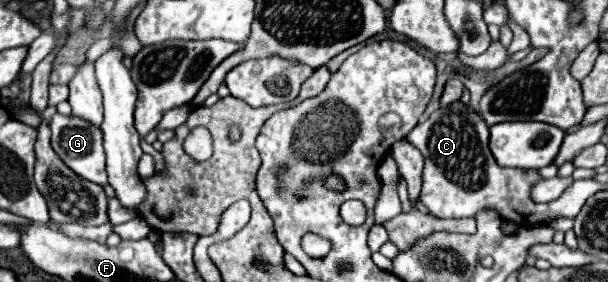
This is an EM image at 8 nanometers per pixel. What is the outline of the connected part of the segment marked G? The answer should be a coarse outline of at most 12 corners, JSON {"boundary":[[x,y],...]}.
{"boundary":[[54,114],[52,148],[80,178],[106,186],[102,134]]}

